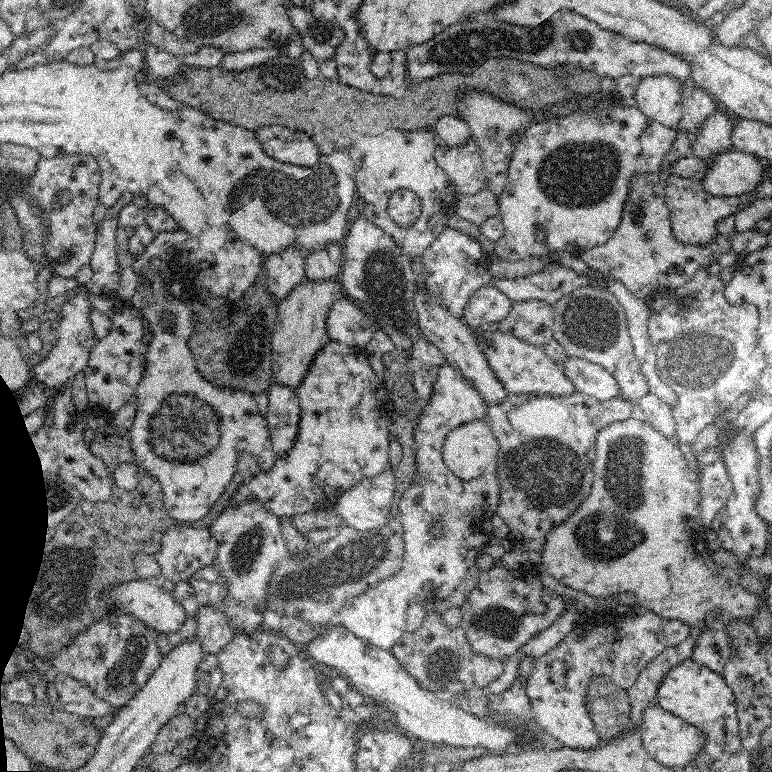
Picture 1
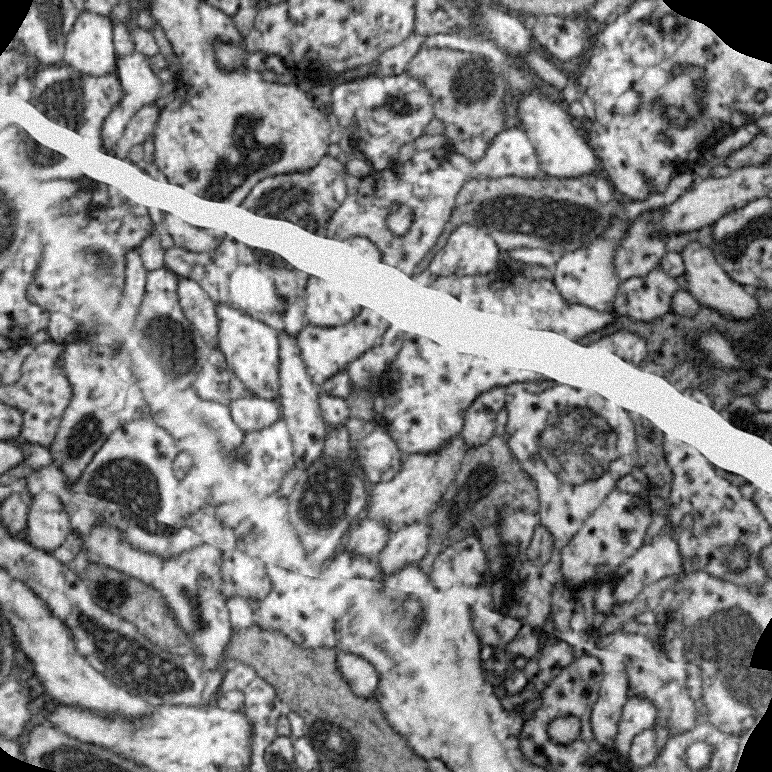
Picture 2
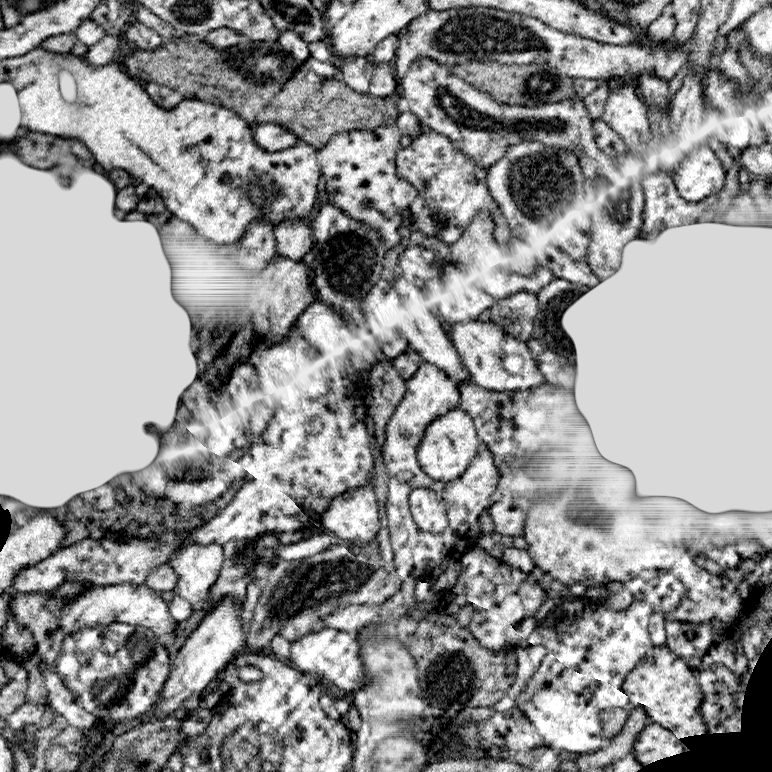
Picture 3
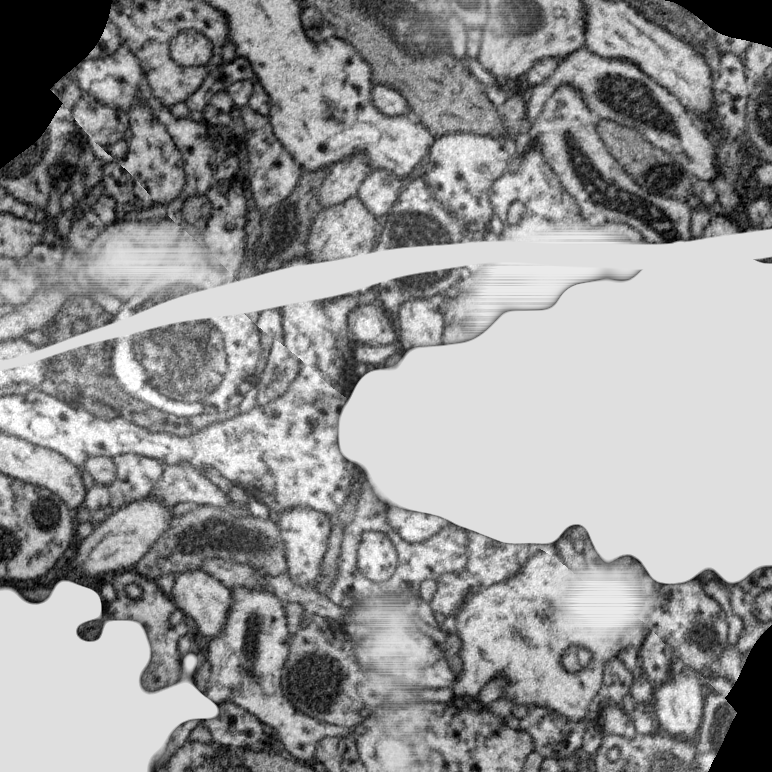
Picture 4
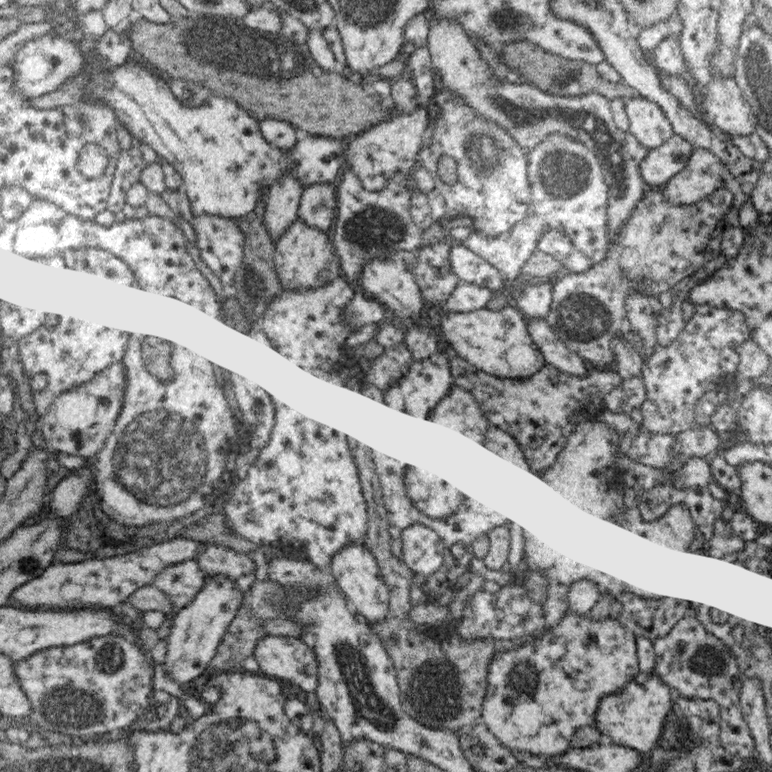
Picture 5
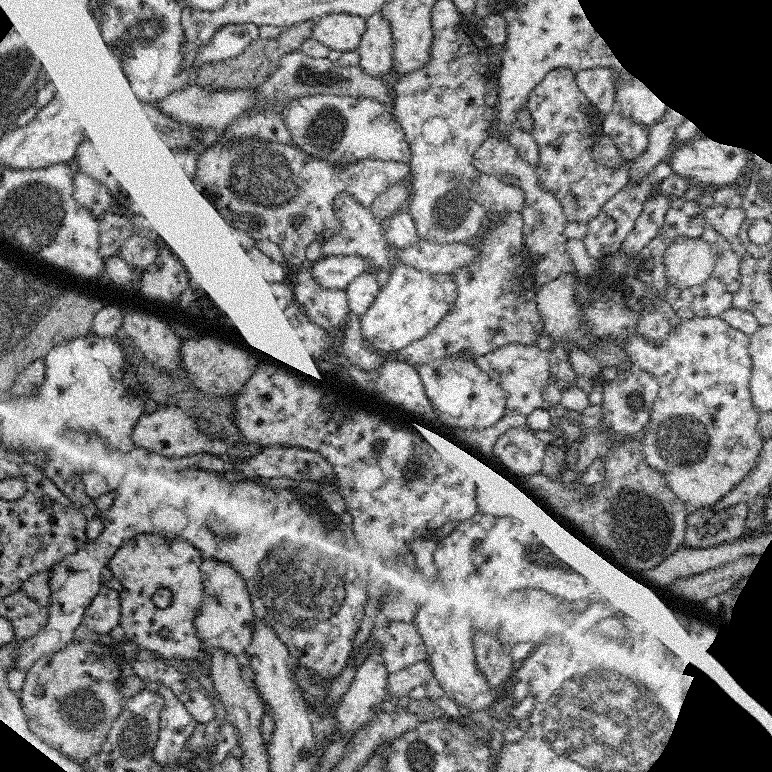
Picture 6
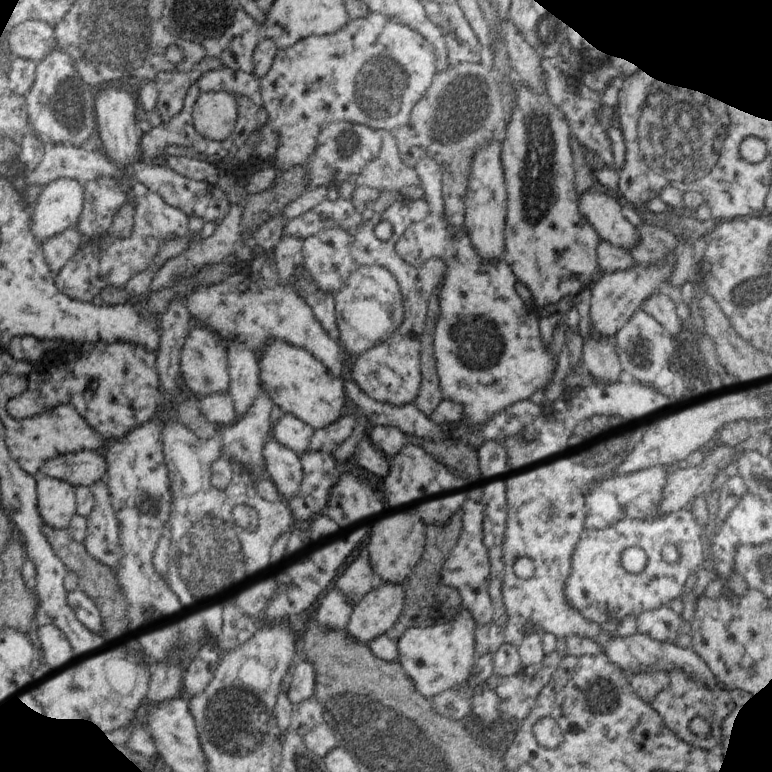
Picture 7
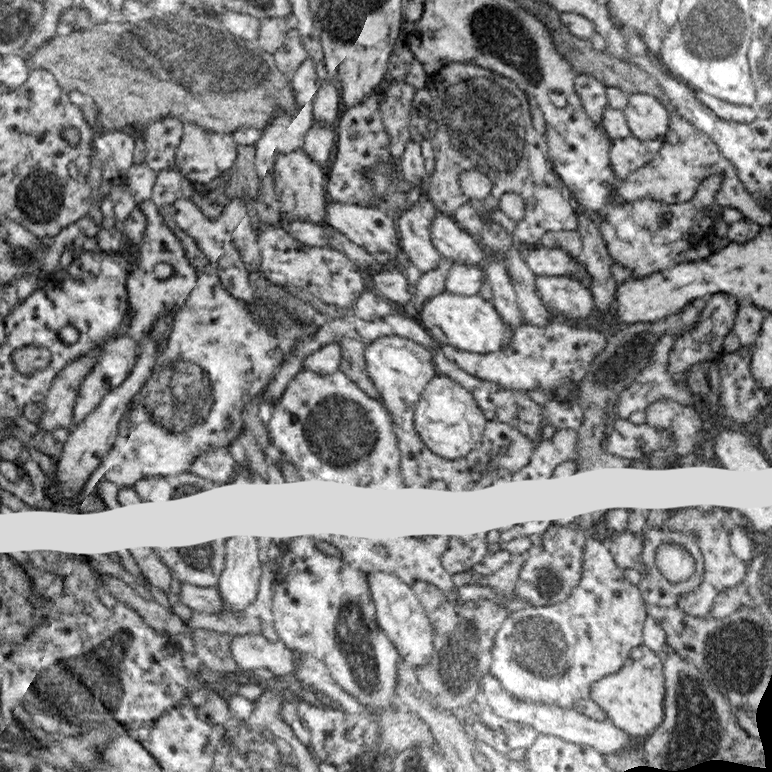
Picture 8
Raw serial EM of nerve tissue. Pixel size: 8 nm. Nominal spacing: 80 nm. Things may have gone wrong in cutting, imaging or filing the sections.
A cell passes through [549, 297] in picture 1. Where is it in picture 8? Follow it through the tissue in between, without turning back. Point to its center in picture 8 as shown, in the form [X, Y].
[448, 238]

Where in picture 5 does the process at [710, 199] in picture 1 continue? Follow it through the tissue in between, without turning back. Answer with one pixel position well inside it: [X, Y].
[661, 244]

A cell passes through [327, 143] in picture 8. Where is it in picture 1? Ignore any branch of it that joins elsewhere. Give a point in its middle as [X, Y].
[324, 264]

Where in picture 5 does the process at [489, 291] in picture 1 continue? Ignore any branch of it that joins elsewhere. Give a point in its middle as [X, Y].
[467, 298]

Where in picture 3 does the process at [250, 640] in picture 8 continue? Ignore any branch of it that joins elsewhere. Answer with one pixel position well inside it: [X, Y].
[331, 653]

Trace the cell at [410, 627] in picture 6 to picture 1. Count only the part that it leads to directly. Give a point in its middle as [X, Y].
[184, 551]

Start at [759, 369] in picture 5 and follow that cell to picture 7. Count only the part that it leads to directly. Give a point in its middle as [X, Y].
[57, 249]

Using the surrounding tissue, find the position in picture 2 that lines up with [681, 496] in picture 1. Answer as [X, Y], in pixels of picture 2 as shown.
[177, 133]

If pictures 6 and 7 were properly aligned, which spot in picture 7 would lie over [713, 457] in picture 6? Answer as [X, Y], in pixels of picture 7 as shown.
[392, 51]

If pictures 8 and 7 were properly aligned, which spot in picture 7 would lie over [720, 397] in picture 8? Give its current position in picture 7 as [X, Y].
[115, 203]

